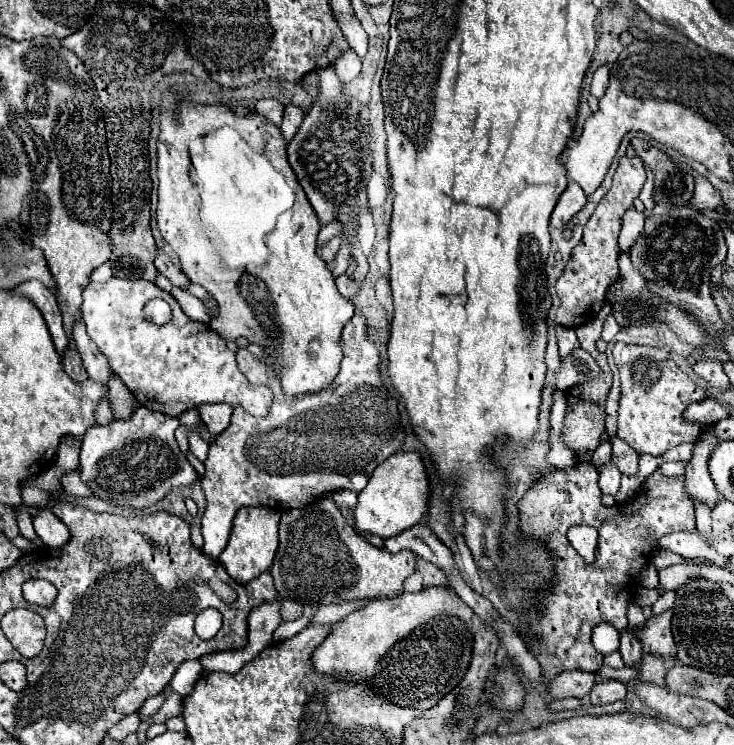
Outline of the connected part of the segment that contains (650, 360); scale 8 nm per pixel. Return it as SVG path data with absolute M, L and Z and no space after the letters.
M616 343L612 353L620 369L622 383L618 437L630 443L638 455L650 453L654 457L660 457L666 449L680 443L696 441L700 427L696 427L694 423L684 423L682 413L690 403L706 399L706 391L698 387L684 371L680 371L676 363L668 359L668 353L660 349Z

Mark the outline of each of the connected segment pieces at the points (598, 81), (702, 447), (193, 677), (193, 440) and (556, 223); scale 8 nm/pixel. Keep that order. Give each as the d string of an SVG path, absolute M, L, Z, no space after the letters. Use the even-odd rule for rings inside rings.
M602 65L596 69L594 73L594 79L592 79L592 85L590 85L590 93L600 99L604 93L606 93L606 87L608 87L608 67Z
M706 431L706 439L700 441L694 449L694 455L686 467L686 485L684 491L692 501L704 503L706 507L714 509L718 503L718 491L712 483L712 477L708 475L708 457L716 445L716 437L712 435L714 431Z
M198 659L184 661L184 663L176 669L176 673L174 673L172 681L170 681L170 687L172 687L178 695L184 697L184 695L188 695L188 693L194 689L194 685L196 685L196 681L198 681L200 675L202 675L202 665L200 665Z
M192 431L188 439L190 439L190 451L192 451L200 461L204 461L206 455L208 455L209 444L206 443L206 441L202 441L202 437L200 437L196 431Z
M570 181L566 191L560 195L560 199L552 211L550 225L552 227L564 227L584 205L586 205L586 195L584 195L582 187L578 183Z

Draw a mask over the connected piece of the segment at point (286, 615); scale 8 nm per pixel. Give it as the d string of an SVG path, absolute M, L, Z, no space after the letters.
M284 599L280 605L280 617L282 621L294 621L302 615L302 605L292 601L292 599Z

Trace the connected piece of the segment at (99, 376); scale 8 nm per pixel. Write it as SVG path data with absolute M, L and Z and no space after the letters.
M82 317L76 319L74 327L72 327L72 335L74 335L74 343L76 343L76 349L82 357L82 363L88 371L88 375L96 381L102 381L104 385L108 385L108 375L110 375L110 367L108 367L108 361L104 359L104 355L98 351L96 343L88 337L86 333L86 327L82 323Z

